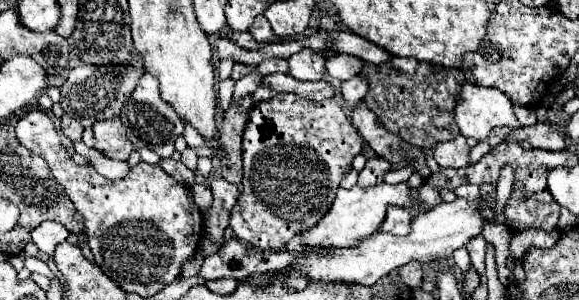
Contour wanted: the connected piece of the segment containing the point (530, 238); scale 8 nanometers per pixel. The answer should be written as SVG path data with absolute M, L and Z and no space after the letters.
M525 230L525 232L517 232L517 234L513 234L511 244L509 244L509 256L521 260L531 246L551 248L559 236L561 236L561 230L551 230L551 232Z

